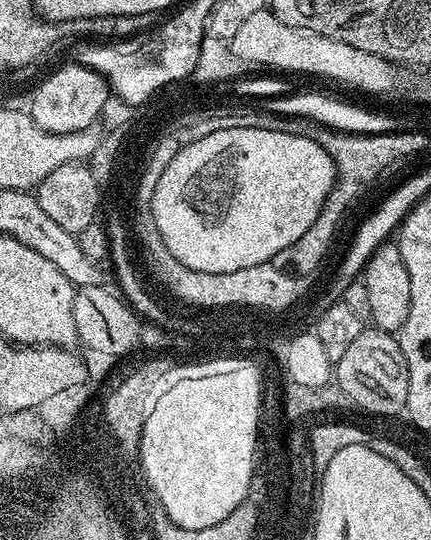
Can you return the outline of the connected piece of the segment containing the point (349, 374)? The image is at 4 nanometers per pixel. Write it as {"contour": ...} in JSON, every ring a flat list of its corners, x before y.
{"contour":[[365,328,353,345,333,364,333,382,352,406,360,406,367,414,400,414,409,400,409,368,401,352,398,337,392,331]]}

